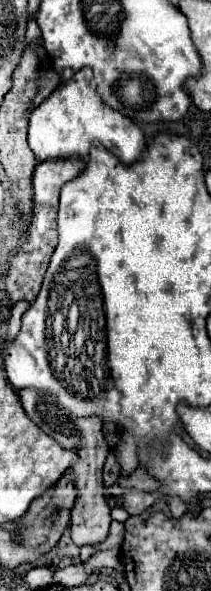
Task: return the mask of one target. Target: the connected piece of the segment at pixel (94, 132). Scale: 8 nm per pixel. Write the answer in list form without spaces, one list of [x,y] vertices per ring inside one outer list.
[[[82,69],[70,81],[60,85],[46,101],[42,101],[30,113],[30,127],[28,127],[28,143],[34,151],[38,161],[50,159],[88,159],[92,145],[98,141],[104,145],[114,157],[118,157],[124,165],[136,163],[144,149],[146,137],[128,117],[110,109],[100,101],[96,95],[96,85],[90,69]]]

